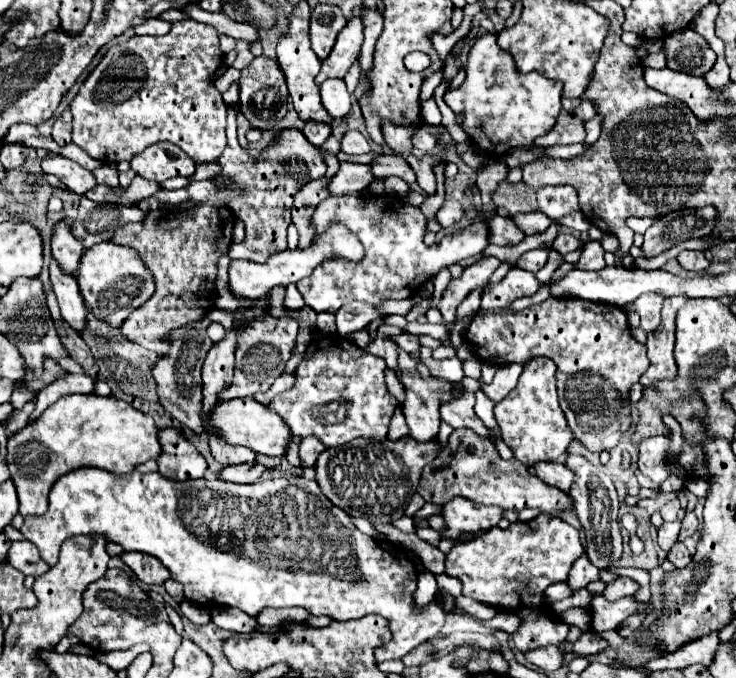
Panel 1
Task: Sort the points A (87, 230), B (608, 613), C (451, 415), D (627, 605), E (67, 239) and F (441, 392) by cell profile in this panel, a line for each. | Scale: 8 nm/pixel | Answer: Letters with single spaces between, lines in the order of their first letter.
A
B D
C
E
F

